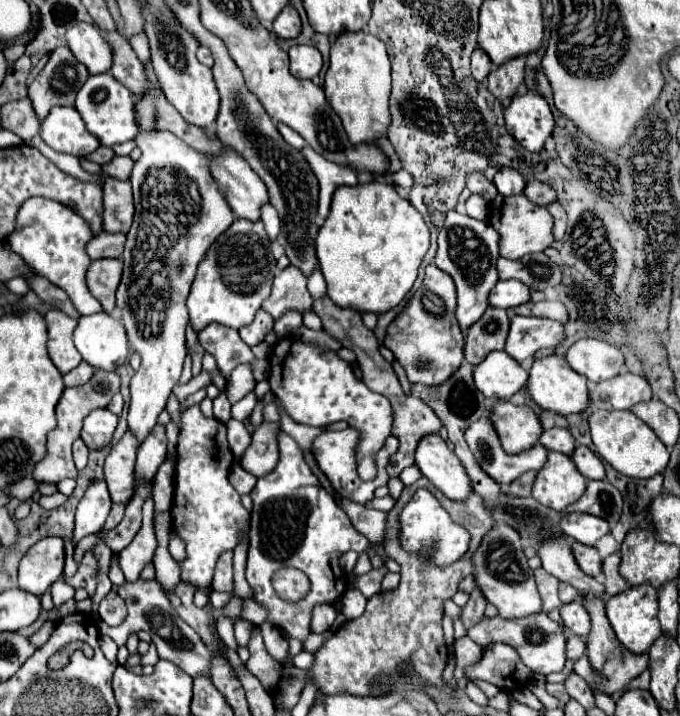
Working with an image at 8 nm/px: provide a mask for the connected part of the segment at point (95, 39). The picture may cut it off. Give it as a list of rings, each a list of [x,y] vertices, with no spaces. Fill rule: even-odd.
[[[79,22],[67,32],[67,46],[79,62],[83,62],[89,74],[105,74],[113,66],[113,50],[105,44],[101,30],[95,24]]]

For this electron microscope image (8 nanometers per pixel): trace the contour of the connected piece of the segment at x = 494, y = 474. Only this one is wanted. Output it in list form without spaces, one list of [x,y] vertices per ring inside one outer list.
[[[479,418],[477,422],[473,422],[465,432],[465,440],[471,450],[475,448],[473,454],[479,466],[501,486],[511,484],[527,470],[539,470],[545,464],[545,458],[549,454],[541,444],[515,456],[505,454],[501,448],[497,430],[493,428],[489,418]]]

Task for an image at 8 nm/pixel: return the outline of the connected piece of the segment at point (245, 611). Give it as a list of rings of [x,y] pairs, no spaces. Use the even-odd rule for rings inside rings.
[[[247,599],[243,603],[241,618],[260,626],[267,621],[267,611],[253,599]]]

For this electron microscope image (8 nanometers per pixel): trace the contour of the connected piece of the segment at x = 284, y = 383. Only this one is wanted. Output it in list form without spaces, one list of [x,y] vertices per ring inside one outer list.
[[[295,338],[279,340],[277,346],[273,348],[269,362],[271,362],[271,372],[269,372],[271,390],[297,424],[316,427],[343,420],[360,432],[356,448],[357,472],[362,480],[373,479],[377,473],[375,454],[391,436],[391,424],[393,424],[391,402],[385,396],[369,390],[355,376],[351,366],[343,362],[335,352],[319,356],[319,352],[313,346],[301,344]]]

